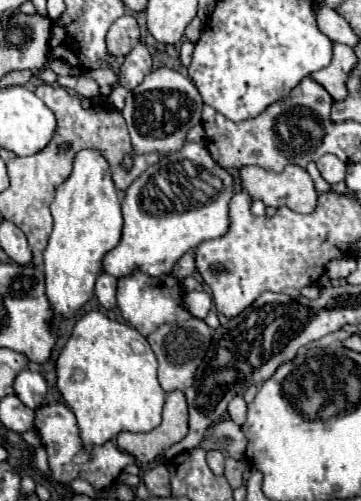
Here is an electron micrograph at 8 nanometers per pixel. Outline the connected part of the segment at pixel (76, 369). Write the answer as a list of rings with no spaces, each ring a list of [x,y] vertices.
[[[98,310],[84,314],[76,322],[66,346],[62,348],[62,352],[56,360],[56,376],[58,376],[56,386],[62,394],[62,398],[66,400],[68,408],[76,416],[76,424],[80,428],[80,438],[82,438],[82,446],[84,446],[84,450],[80,450],[80,454],[76,454],[76,458],[74,458],[76,464],[88,462],[88,458],[90,458],[88,448],[102,446],[104,442],[112,440],[120,432],[150,432],[162,422],[164,390],[160,388],[160,384],[156,380],[156,368],[158,368],[158,362],[156,362],[156,356],[154,356],[150,344],[136,328],[128,326],[126,322],[110,320],[108,316],[104,316]]]

